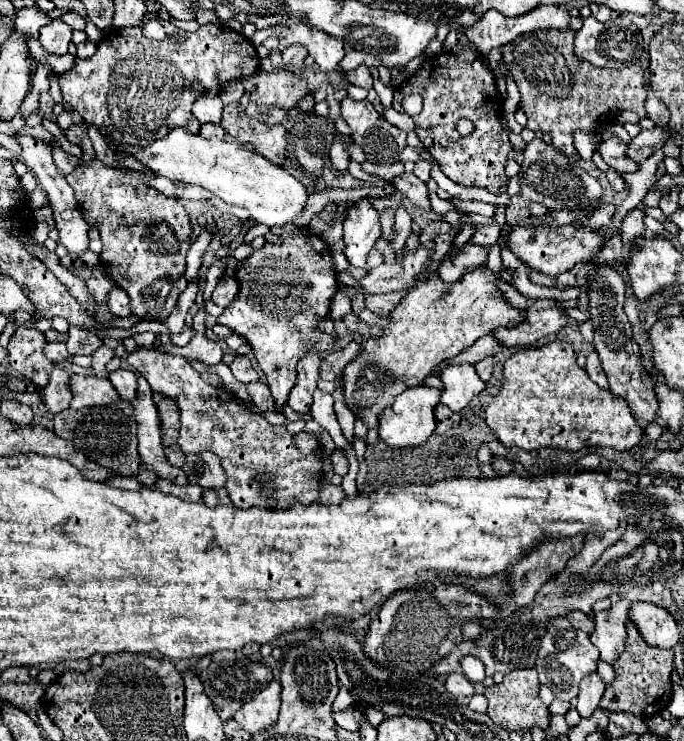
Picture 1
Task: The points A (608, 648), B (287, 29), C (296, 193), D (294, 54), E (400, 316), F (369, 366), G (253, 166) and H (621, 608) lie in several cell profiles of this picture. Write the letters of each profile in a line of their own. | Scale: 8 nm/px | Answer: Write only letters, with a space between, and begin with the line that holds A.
A H
B
C G
D
E F

